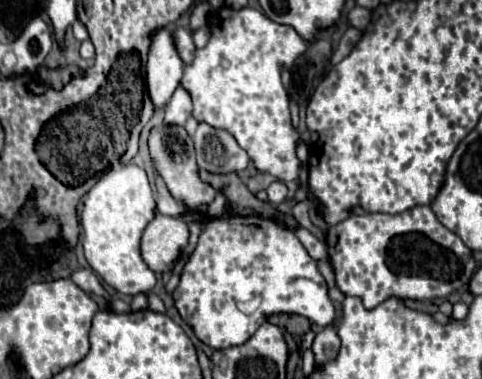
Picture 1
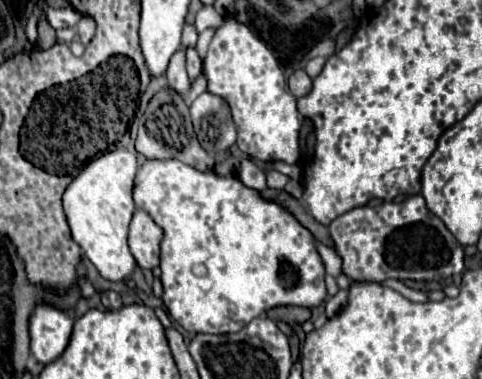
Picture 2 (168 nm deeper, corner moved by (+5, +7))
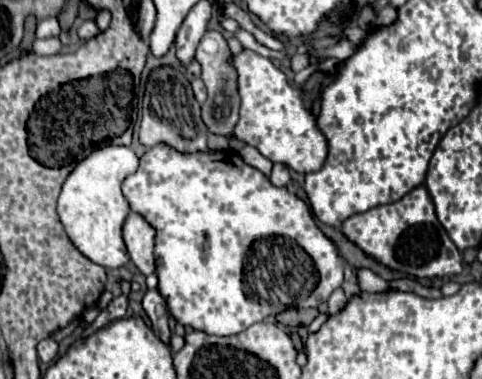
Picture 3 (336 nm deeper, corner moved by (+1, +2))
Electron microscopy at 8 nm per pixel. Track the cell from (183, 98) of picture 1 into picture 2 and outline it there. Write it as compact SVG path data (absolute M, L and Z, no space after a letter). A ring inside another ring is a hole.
M184 48L178 50L166 70L166 80L168 80L168 88L174 88L174 92L178 92L180 96L184 96L190 90L190 78L186 74L186 60L184 60Z

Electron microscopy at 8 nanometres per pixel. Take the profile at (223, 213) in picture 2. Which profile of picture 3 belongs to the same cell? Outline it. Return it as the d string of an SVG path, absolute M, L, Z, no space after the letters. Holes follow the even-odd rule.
M154 145L140 157L140 167L122 181L122 193L130 209L140 213L156 231L158 291L170 315L184 327L208 335L236 335L260 321L260 305L262 315L268 305L272 315L278 315L290 307L304 309L302 303L310 295L310 307L318 307L342 285L344 265L338 247L314 223L308 205L286 187L274 187L262 171L250 167L232 151L228 157L216 151L178 153L170 145Z

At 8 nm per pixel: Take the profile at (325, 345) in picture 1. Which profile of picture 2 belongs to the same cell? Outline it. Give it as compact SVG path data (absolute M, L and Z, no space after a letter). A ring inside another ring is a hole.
M340 290L336 296L332 296L326 302L326 316L328 318L334 318L338 314L338 310L344 306L344 302L346 302L346 290Z

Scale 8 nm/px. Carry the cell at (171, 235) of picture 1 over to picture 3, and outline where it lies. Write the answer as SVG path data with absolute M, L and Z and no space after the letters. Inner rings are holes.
M130 213L122 225L122 239L126 243L132 263L142 275L154 273L154 229L138 213Z

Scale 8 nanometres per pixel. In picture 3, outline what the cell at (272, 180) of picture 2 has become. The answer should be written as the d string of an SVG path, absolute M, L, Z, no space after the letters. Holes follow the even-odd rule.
M274 163L270 181L272 181L272 185L276 185L276 187L284 187L284 185L290 181L290 171L288 171L288 167L282 165L282 163Z

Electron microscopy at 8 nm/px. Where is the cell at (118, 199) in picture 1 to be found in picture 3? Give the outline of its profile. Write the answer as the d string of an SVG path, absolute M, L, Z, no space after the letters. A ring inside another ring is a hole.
M108 145L106 149L94 149L90 157L82 159L62 185L56 205L60 221L78 251L102 267L118 269L130 261L122 239L122 223L130 213L130 205L124 199L120 185L124 177L136 169L138 157L130 147Z

